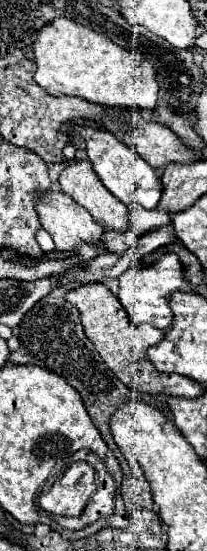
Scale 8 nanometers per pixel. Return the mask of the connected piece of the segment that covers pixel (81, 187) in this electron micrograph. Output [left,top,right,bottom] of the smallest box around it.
[59,160,131,230]

